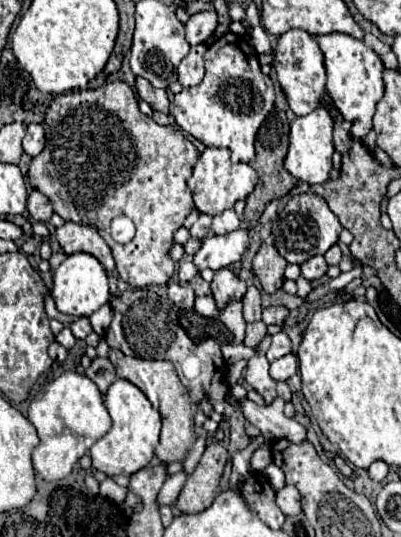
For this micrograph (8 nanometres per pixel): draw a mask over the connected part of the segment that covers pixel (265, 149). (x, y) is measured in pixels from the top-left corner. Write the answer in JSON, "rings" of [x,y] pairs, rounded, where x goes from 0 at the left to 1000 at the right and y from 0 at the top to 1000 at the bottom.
{"rings":[[[681,203],[666,222],[656,225],[646,248],[641,248],[641,259],[636,259],[636,281],[641,281],[641,292],[636,292],[636,304],[631,315],[646,322],[646,341],[636,348],[636,356],[611,371],[611,397],[606,397],[606,423],[611,426],[631,426],[656,397],[656,389],[681,374],[681,371],[701,371],[711,367],[736,345],[741,345],[741,333],[731,326],[721,326],[721,318],[711,318],[706,311],[706,296],[716,289],[716,270],[721,270],[721,225],[711,218],[711,207],[691,207]]]}

